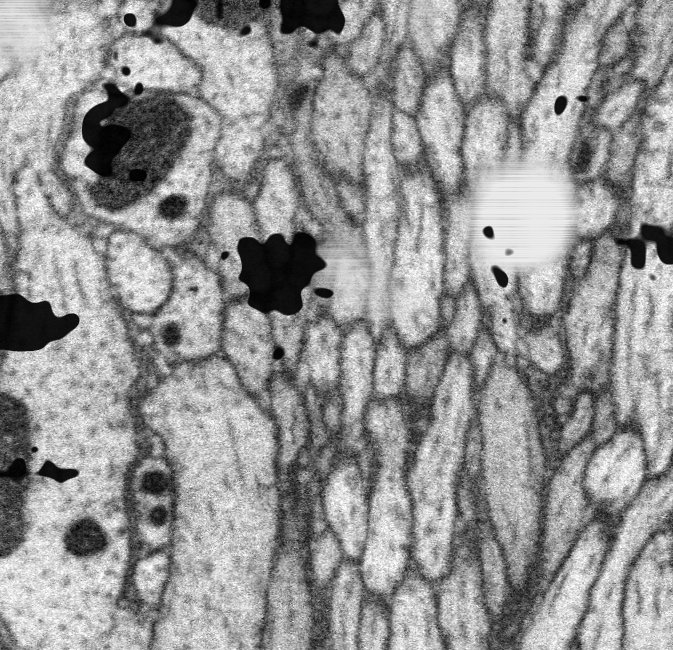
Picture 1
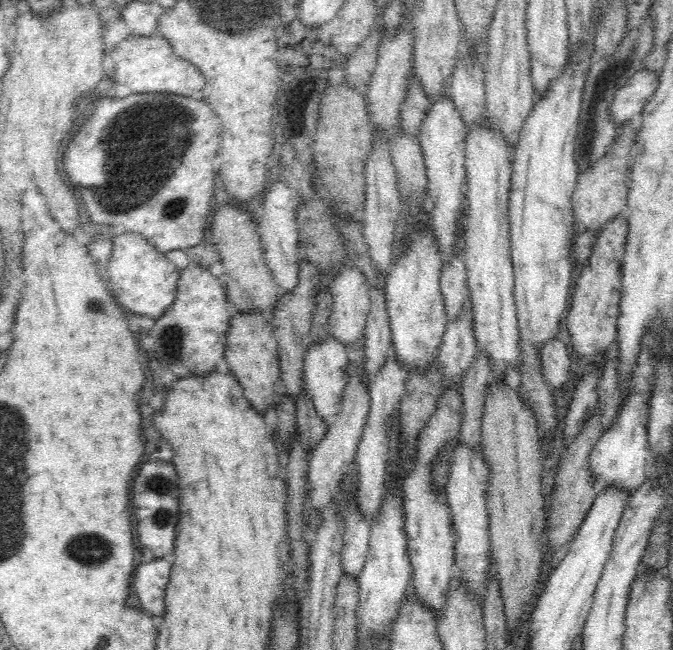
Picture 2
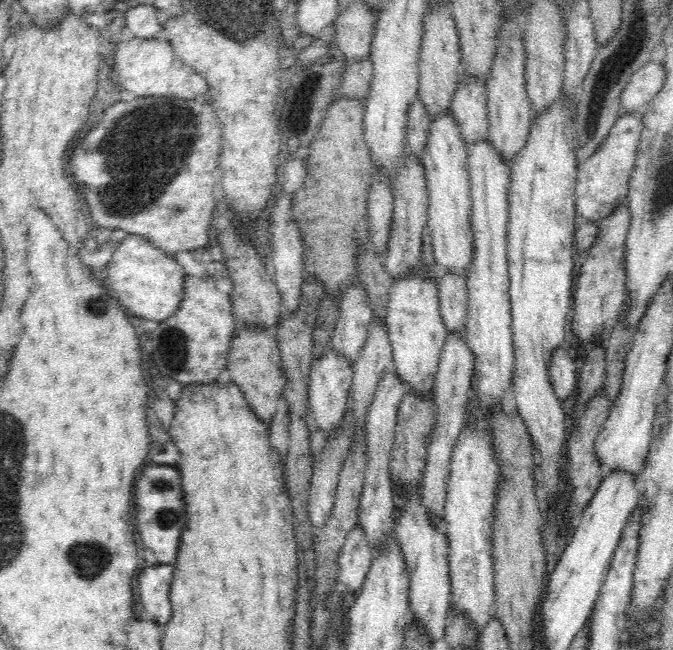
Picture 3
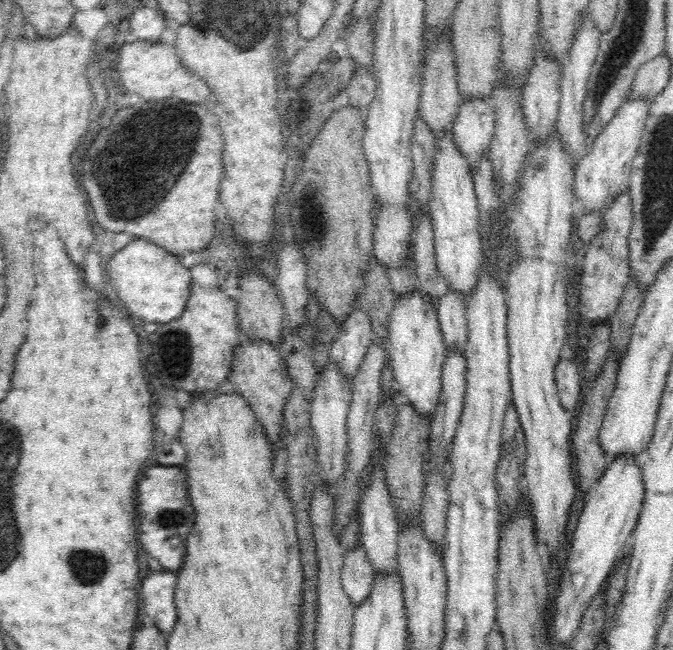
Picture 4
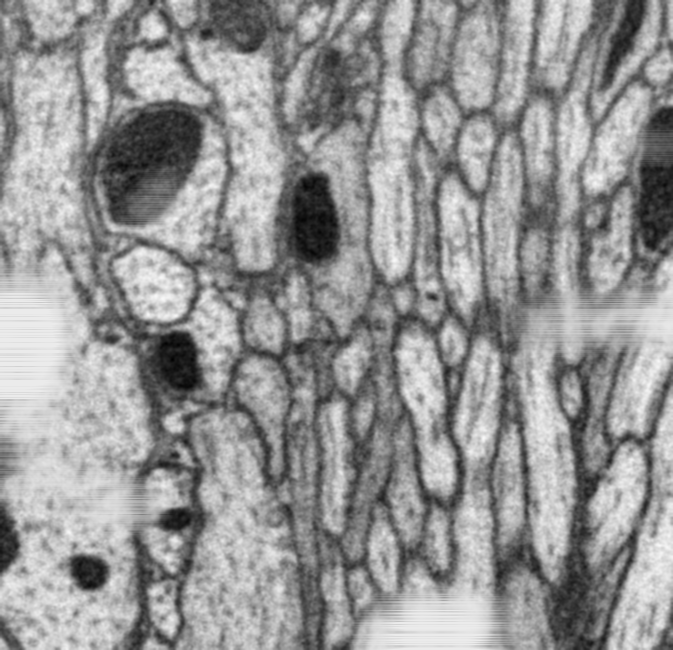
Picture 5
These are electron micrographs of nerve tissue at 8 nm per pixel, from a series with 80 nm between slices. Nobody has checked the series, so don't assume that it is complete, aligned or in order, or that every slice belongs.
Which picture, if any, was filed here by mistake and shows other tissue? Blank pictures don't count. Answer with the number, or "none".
none

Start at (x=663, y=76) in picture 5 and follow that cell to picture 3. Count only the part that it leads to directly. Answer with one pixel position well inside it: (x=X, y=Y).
(x=639, y=93)

